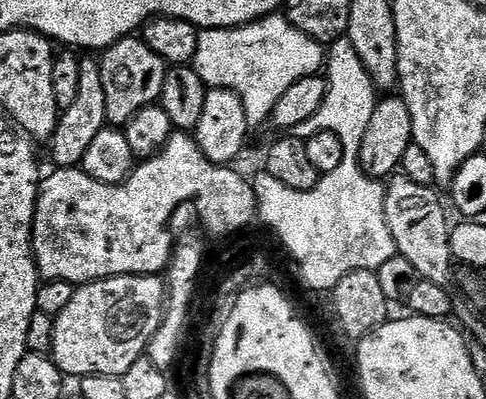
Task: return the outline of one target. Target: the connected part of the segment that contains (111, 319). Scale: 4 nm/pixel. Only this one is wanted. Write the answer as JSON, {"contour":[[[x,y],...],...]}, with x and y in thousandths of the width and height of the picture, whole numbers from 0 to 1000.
{"contour":[[[272,684],[270,689],[253,689],[251,694],[222,694],[210,704],[187,704],[165,719],[152,722],[146,759],[138,759],[138,769],[130,769],[130,779],[121,779],[121,789],[109,797],[113,810],[113,840],[109,842],[107,897],[121,920],[121,930],[136,947],[165,950],[179,940],[237,940],[239,945],[255,945],[257,932],[270,920],[270,910],[278,910],[305,877],[311,850],[319,840],[319,830],[327,830],[331,805],[340,794],[340,767],[344,762],[344,722],[331,707],[333,697],[323,689],[300,689],[296,684]]]}

